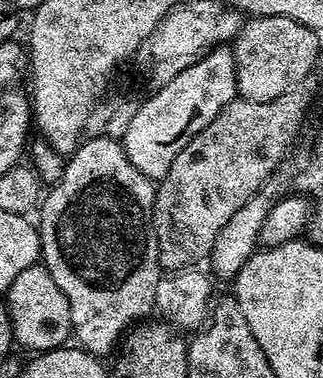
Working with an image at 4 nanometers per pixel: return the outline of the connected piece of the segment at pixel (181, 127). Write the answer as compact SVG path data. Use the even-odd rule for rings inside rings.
M218 45L205 54L193 67L185 67L169 83L150 94L148 101L139 101L133 119L121 134L121 144L129 163L141 171L153 183L163 180L165 171L173 167L173 159L181 155L181 147L189 143L213 119L225 105L236 100L237 71L235 70L235 51L227 45Z

